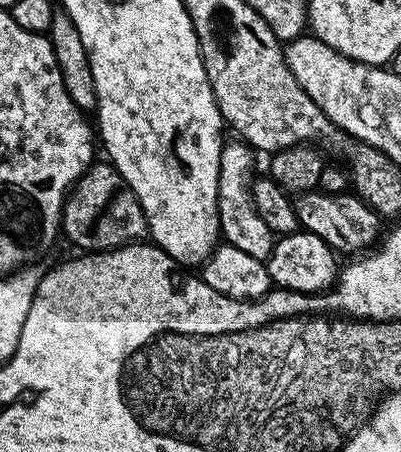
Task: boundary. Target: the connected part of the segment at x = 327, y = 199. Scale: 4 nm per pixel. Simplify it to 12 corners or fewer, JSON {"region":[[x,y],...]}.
{"region":[[352,191],[302,193],[300,228],[338,254],[378,244],[382,218]]}

